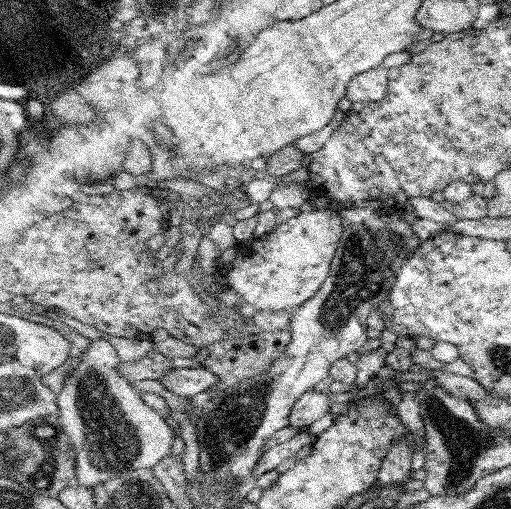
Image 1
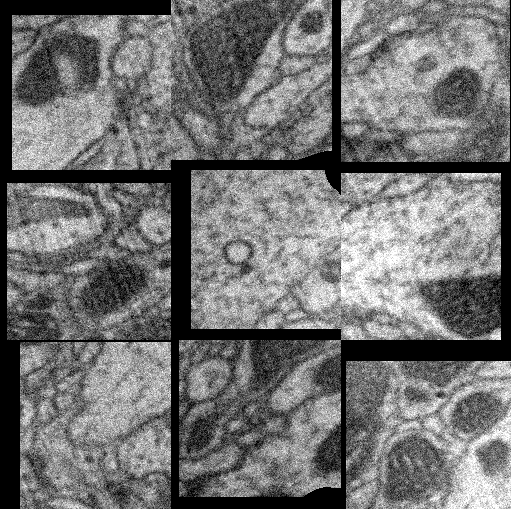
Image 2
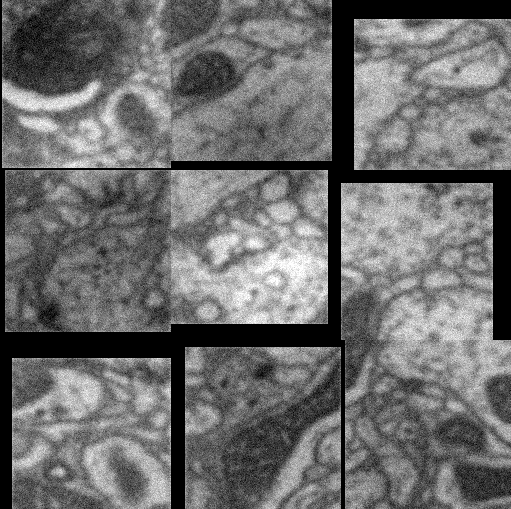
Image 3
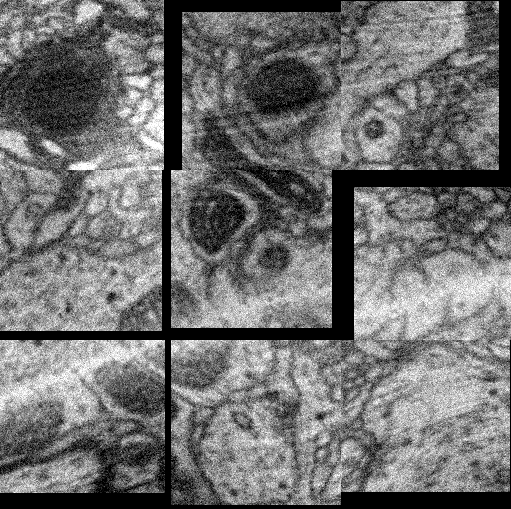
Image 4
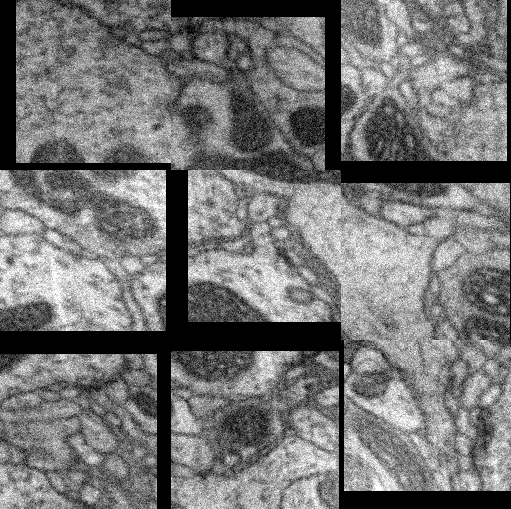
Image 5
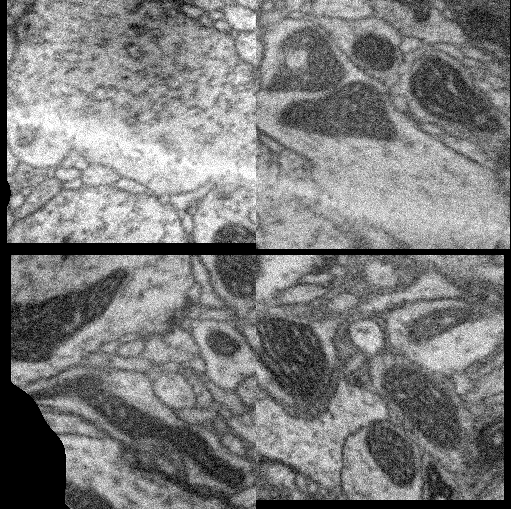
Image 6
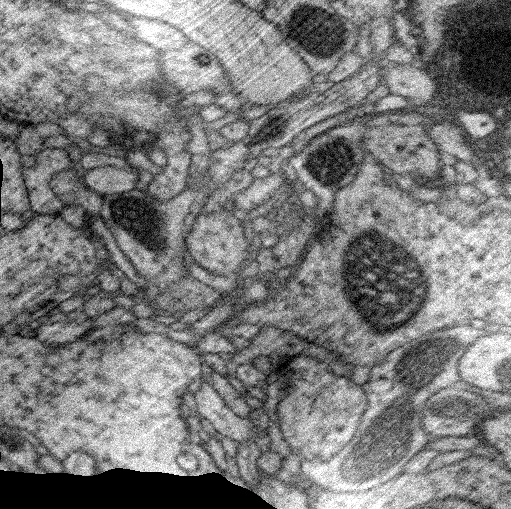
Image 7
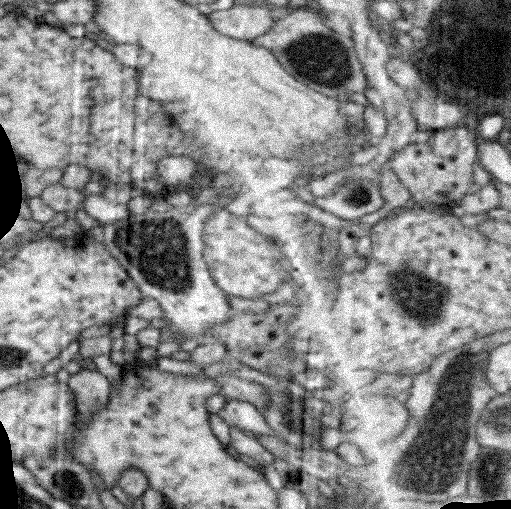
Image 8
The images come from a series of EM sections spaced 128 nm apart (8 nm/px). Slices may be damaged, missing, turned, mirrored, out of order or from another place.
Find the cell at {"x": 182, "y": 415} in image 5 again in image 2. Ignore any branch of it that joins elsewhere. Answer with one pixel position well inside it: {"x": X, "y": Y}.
{"x": 311, "y": 32}

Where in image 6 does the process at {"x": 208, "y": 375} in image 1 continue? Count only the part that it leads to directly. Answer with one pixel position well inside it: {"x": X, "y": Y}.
{"x": 366, "y": 336}

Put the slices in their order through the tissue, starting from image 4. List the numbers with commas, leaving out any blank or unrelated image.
4, 7, 8, 1, 3, 2, 6, 5

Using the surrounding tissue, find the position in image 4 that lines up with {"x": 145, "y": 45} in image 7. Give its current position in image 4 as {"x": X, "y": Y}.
{"x": 404, "y": 116}

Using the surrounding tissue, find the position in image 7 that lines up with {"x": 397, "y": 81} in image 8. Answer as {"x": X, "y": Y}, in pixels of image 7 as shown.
{"x": 401, "y": 69}

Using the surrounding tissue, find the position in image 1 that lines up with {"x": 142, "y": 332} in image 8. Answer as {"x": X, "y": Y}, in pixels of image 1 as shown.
{"x": 389, "y": 336}

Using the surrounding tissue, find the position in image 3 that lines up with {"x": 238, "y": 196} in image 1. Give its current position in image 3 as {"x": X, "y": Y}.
{"x": 238, "y": 214}

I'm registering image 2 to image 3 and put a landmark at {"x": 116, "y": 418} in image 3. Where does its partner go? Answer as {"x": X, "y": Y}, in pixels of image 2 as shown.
{"x": 95, "y": 237}

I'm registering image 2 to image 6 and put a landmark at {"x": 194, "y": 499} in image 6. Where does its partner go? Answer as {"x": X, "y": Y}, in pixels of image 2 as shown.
{"x": 209, "y": 475}

